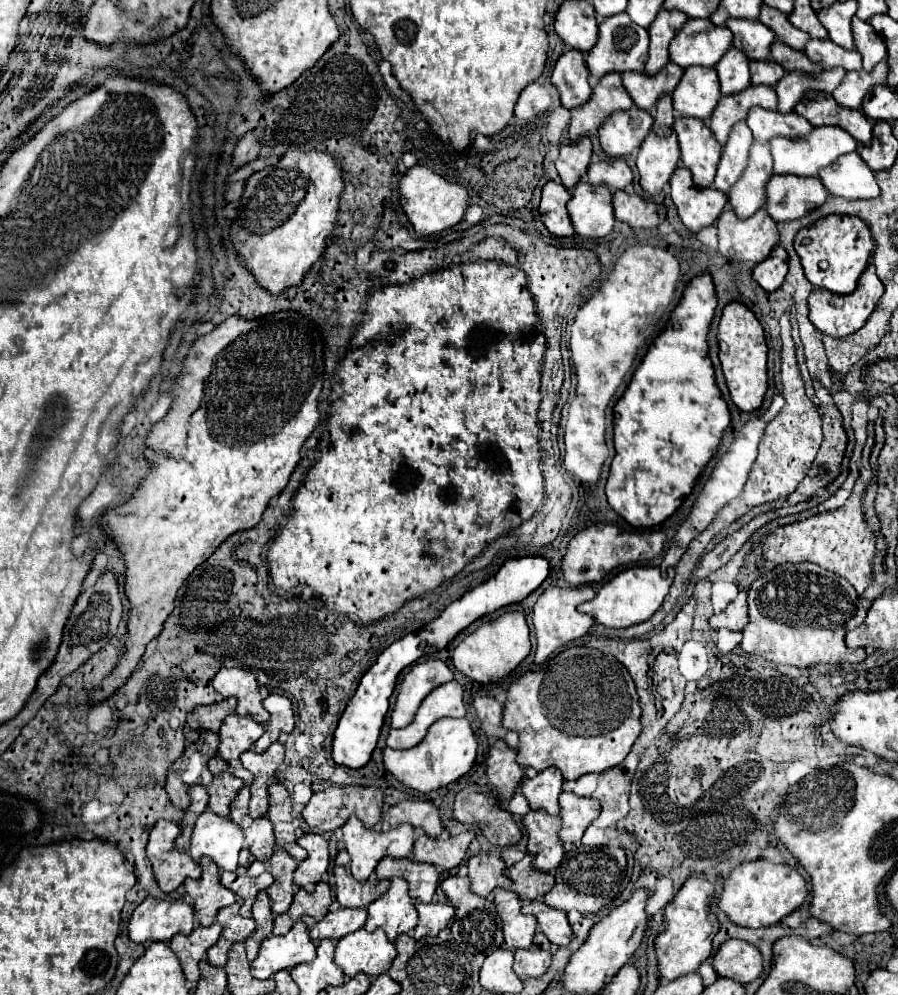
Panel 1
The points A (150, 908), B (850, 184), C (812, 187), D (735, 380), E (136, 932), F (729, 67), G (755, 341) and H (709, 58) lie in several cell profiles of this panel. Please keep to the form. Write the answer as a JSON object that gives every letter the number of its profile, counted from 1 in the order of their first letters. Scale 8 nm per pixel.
{"A":1,"B":2,"C":3,"D":4,"E":1,"F":5,"G":4,"H":6}

